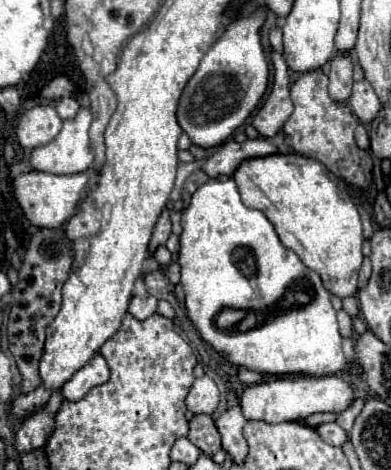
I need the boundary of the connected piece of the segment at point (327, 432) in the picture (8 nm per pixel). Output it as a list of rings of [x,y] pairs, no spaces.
[[[332,422],[332,424],[320,424],[316,430],[318,430],[320,438],[322,438],[326,444],[342,446],[342,444],[344,444],[344,440],[346,440],[344,430],[342,430],[336,422]]]

